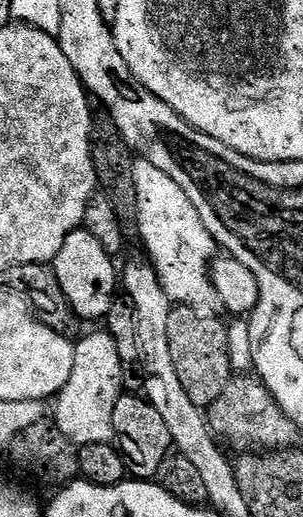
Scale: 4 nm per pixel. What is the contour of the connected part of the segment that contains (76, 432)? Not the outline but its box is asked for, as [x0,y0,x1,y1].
[53,331,125,447]

